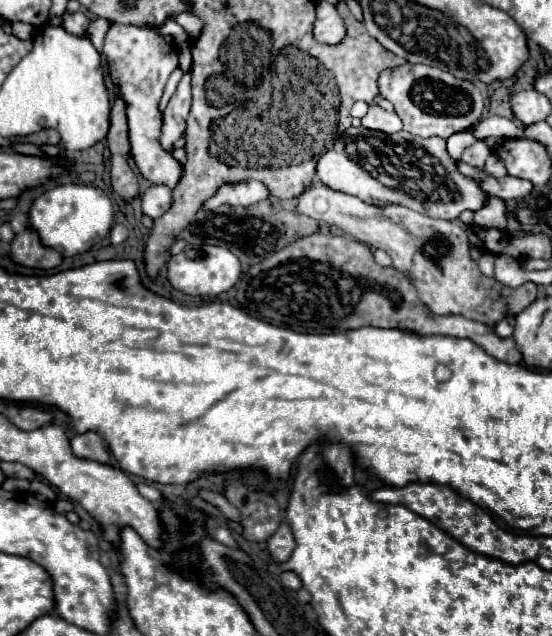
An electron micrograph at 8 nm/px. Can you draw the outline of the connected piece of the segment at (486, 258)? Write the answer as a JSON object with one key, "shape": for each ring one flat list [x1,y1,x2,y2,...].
{"shape":[[484,252,482,258,478,260,480,272,482,272,484,276,492,276,492,274,494,274,494,258,496,258,496,256,492,256,492,252]]}

